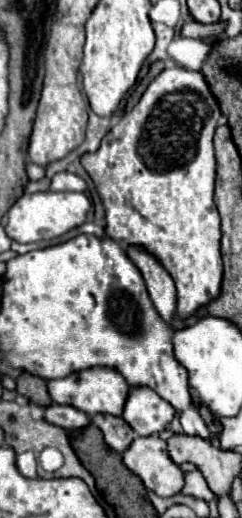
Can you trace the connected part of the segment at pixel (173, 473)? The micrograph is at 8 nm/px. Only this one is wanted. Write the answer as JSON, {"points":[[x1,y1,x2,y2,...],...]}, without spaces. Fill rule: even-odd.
{"points":[[156,434,148,438,136,438,122,454,122,460,128,470,158,496,174,496,184,486,182,470,168,458,166,442]]}

